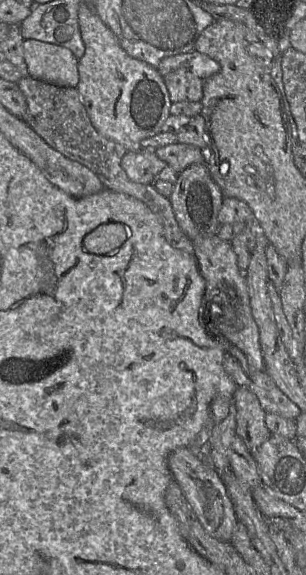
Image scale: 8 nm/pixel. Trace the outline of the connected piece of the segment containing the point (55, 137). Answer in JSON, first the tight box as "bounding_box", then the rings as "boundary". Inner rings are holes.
{"bounding_box":[18,75,194,255],"boundary":[[[30,75],[18,83],[26,97],[27,114],[24,120],[53,149],[72,161],[76,161],[97,175],[104,187],[134,197],[148,206],[158,216],[167,242],[174,248],[194,255],[193,242],[181,230],[170,198],[161,195],[152,184],[136,183],[129,179],[121,166],[127,149],[102,136],[92,125],[77,87],[60,87]]]}

